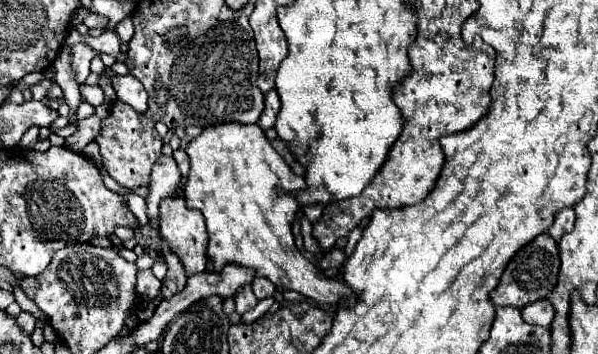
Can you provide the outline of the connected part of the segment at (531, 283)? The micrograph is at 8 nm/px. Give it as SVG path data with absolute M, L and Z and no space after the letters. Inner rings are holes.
M547 233L535 237L529 241L517 255L511 259L511 263L505 267L505 273L499 279L499 285L491 291L491 301L495 305L507 305L507 307L525 307L527 303L533 303L537 299L547 297L547 293L555 287L559 273L559 249L557 241L549 237Z

